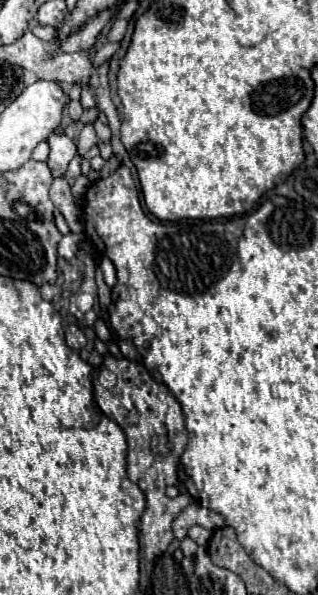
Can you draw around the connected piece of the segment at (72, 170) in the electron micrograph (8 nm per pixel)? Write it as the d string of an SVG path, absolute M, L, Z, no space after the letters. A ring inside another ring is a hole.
M75 154L73 156L73 160L69 162L69 166L67 166L67 172L65 172L65 178L67 178L67 182L69 184L73 184L77 178L79 178L79 174L81 174L81 156L79 154Z

